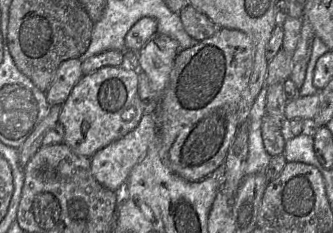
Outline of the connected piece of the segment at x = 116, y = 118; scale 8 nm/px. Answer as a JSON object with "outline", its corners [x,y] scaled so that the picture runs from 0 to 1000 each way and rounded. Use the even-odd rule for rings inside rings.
{"outline":[[[318,283],[246,326],[177,489],[174,519],[192,554],[189,614],[225,661],[270,678],[402,558],[435,489],[414,356],[417,309],[372,283]]]}

